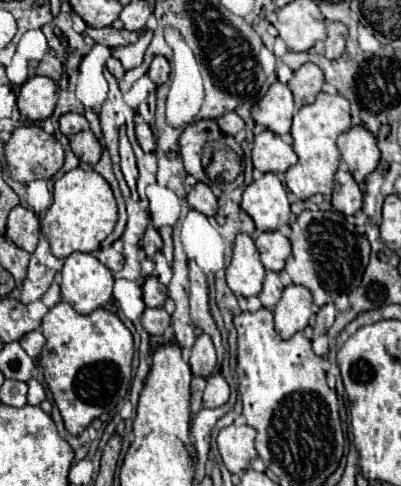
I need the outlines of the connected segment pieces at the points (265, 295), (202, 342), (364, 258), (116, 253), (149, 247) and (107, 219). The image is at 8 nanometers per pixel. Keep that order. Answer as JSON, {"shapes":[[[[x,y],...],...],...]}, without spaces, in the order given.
{"shapes":[[[[267,271],[265,281],[263,281],[263,291],[259,293],[261,305],[265,309],[273,309],[279,303],[281,293],[283,293],[283,283],[279,281],[279,275],[273,273],[273,271]]],[[[201,333],[191,349],[191,357],[189,357],[189,367],[193,371],[193,375],[201,375],[201,377],[209,377],[215,369],[215,347],[211,337],[207,337],[205,333]]],[[[303,211],[293,223],[291,245],[293,251],[285,263],[285,271],[295,285],[303,285],[311,291],[313,303],[323,307],[343,293],[351,293],[359,287],[363,271],[369,261],[369,241],[359,235],[355,225],[339,211]]],[[[103,247],[99,253],[97,253],[97,259],[103,263],[103,265],[107,265],[111,271],[119,271],[121,267],[123,267],[123,255],[121,255],[121,251],[117,249],[117,247]]],[[[149,227],[149,229],[145,231],[143,241],[141,241],[141,247],[145,249],[147,257],[153,257],[157,251],[161,251],[163,241],[161,241],[161,235],[159,235],[159,231],[157,231],[155,227]]],[[[81,167],[65,173],[55,181],[53,205],[41,221],[41,231],[51,245],[51,253],[59,259],[67,259],[73,251],[91,253],[97,251],[101,241],[113,231],[117,223],[117,203],[111,187],[93,169],[85,171]]]]}

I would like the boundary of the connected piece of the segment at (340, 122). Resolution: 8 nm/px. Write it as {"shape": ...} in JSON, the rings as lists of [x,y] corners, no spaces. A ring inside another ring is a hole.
{"shape":[[[319,93],[315,103],[301,107],[293,117],[291,137],[293,149],[299,157],[297,165],[293,165],[287,175],[287,187],[295,193],[297,199],[309,199],[317,193],[331,195],[333,189],[333,175],[339,167],[341,153],[337,149],[337,137],[351,129],[351,115],[349,115],[349,101],[343,95],[329,95]]]}

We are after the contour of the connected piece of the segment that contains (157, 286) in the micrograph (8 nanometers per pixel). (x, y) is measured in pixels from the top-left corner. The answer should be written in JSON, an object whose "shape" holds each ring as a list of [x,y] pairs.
{"shape":[[[147,277],[145,279],[145,285],[143,285],[143,299],[145,299],[145,305],[147,307],[163,307],[165,299],[167,299],[167,289],[159,283],[157,277]]]}

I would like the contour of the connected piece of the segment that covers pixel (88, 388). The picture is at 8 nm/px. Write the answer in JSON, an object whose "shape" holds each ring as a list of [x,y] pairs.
{"shape":[[[65,301],[49,309],[41,321],[41,331],[47,339],[41,351],[45,381],[61,411],[65,429],[71,435],[81,435],[103,411],[125,401],[131,387],[133,335],[115,313],[95,309],[91,315],[79,315]]]}

